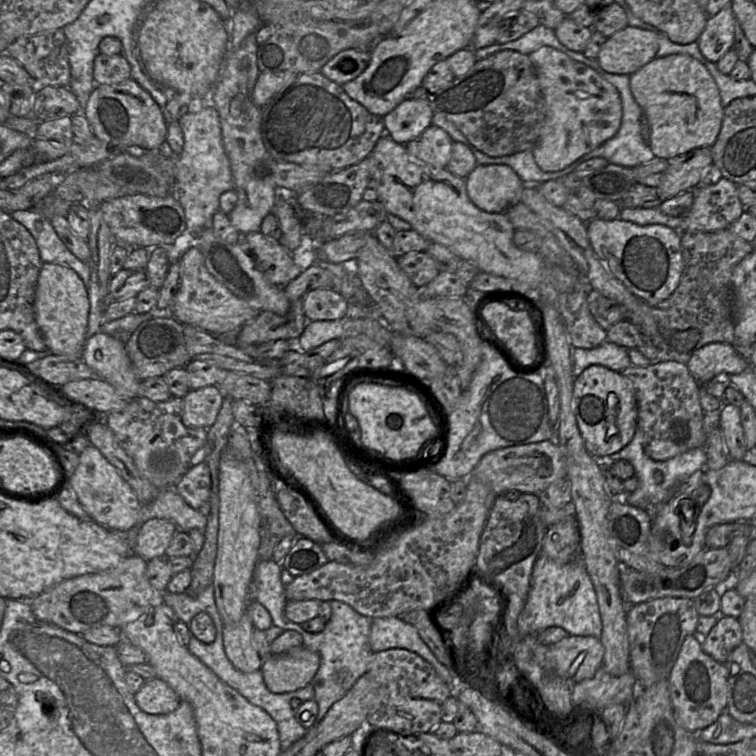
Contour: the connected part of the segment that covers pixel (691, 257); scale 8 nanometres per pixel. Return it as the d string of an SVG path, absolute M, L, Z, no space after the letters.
M723 229L715 232L696 232L696 233L684 232L681 234L681 247L683 256L683 271L680 283L677 289L672 293L672 295L668 299L662 301L657 306L650 307L650 315L656 324L657 333L656 335L650 337L649 339L660 350L660 360L670 360L686 364L697 350L699 350L700 348L709 343L720 342L720 343L734 345L735 336L734 336L734 321L733 321L732 274L735 266L748 254L750 254L755 247L753 243L746 242L739 236L732 233L729 229Z

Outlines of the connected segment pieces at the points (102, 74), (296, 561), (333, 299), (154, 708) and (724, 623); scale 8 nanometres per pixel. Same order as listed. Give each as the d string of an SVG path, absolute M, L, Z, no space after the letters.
M98 53L94 60L95 84L117 84L131 78L131 66L125 56Z
M300 537L285 556L281 566L296 577L312 572L328 561L321 544L307 537Z
M316 288L311 290L303 303L308 321L342 320L346 316L348 303L333 289Z
M157 677L145 680L134 699L143 712L155 715L173 712L182 701L169 684Z
M732 616L721 617L710 632L701 637L703 651L720 663L725 663L741 643L741 624L738 618Z

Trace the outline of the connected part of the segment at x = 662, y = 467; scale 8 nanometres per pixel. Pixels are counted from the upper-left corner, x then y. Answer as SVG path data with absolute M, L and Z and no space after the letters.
M637 427L633 439L622 450L604 458L595 459L601 463L601 466L612 465L620 459L628 460L634 467L635 476L639 480L639 486L625 498L625 502L646 511L653 511L672 498L673 492L682 484L686 484L693 473L706 467L707 454L705 448L698 447L666 461L655 461L645 453L642 429Z

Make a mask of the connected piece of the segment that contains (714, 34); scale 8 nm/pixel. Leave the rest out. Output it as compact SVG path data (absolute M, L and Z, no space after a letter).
M727 5L713 16L708 16L705 28L697 42L702 55L716 63L734 46L735 16Z

